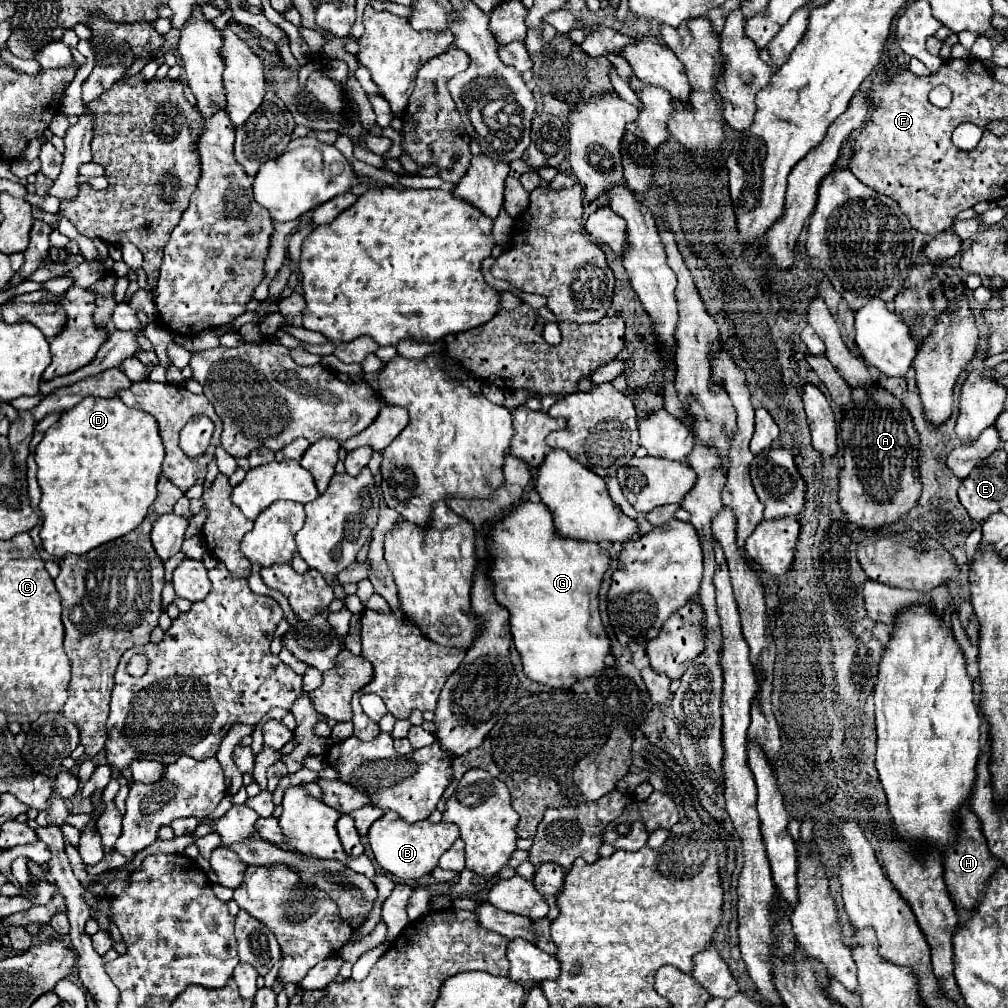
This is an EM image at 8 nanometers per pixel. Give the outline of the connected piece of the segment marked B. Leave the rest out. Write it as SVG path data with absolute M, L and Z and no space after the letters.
M386 811L386 815L374 821L374 825L368 831L368 843L380 869L404 881L414 881L414 879L422 879L424 875L430 875L440 855L446 853L458 837L460 831L458 825L454 823L444 823L444 821L432 823L428 819L418 823L408 823L402 821L402 817L398 817L398 813L394 811Z

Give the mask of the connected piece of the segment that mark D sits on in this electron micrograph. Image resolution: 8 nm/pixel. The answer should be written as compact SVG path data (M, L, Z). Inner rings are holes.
M118 397L82 399L44 433L42 443L36 447L38 485L42 489L38 507L44 515L40 539L44 549L54 557L84 555L98 545L128 535L136 525L140 525L156 499L156 483L162 471L162 461L164 445L154 417L126 407Z

